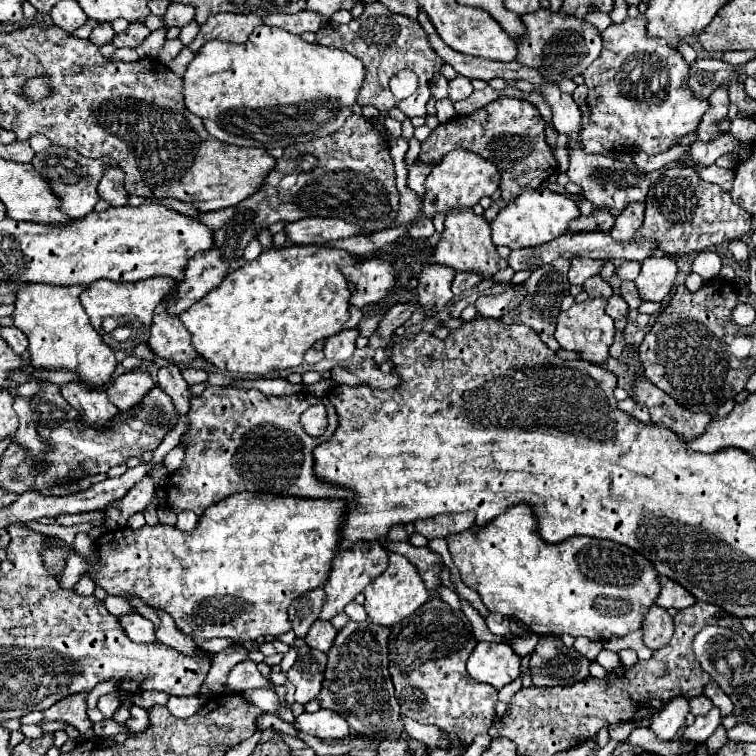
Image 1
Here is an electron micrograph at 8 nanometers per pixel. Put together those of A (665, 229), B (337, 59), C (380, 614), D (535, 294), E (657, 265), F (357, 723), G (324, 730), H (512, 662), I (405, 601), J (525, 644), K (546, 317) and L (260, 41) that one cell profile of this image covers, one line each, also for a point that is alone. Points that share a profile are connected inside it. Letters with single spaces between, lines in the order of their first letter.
A
B L
C I
D K
E
F
G
H
J

